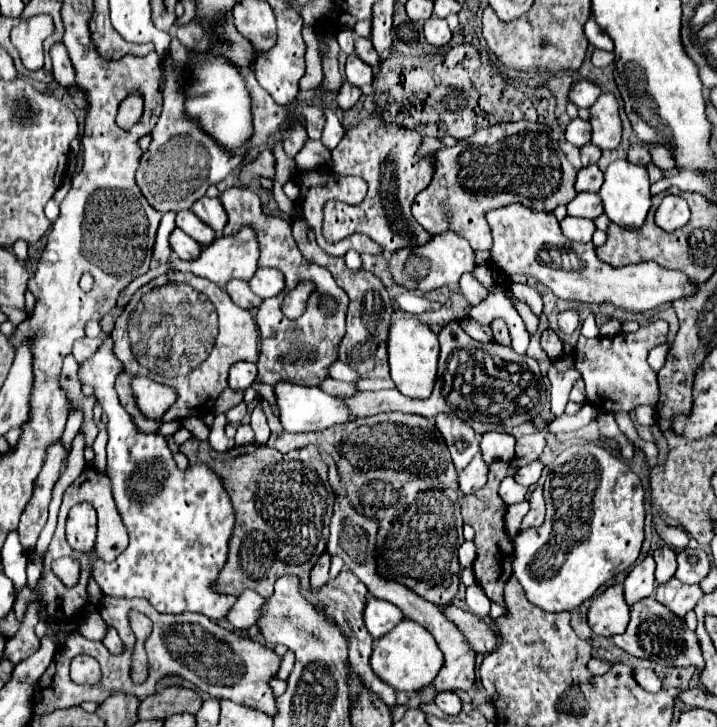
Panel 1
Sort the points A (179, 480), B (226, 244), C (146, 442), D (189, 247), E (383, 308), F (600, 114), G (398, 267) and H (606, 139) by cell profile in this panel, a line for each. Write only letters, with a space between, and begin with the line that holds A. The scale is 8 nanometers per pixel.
A C
B
D
E
F H
G

